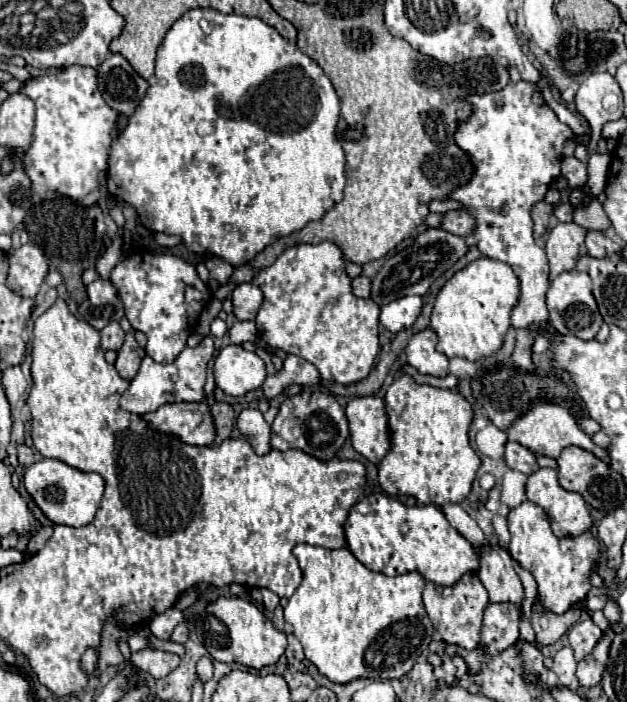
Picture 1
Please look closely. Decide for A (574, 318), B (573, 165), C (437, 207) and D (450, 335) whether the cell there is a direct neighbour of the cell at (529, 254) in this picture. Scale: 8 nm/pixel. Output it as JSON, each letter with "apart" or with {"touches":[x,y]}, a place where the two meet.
{"A":{"touches":[545,300]},"B":{"touches":[560,165]},"C":{"touches":[456,201]},"D":{"touches":[515,275]}}

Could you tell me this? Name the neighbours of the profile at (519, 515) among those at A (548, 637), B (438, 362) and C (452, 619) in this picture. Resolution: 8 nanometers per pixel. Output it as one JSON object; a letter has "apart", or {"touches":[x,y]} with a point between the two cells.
{"A":{"touches":[552,611]},"B":"apart","C":"apart"}

